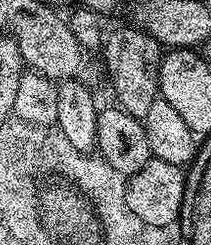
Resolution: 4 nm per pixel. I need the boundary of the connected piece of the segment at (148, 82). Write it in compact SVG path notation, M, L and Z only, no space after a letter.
M137 26L118 28L107 35L104 40L106 52L106 70L110 74L110 82L114 86L114 96L117 107L123 108L137 120L142 120L144 114L152 107L152 102L160 98L158 90L158 75L162 65L164 49L147 32Z

